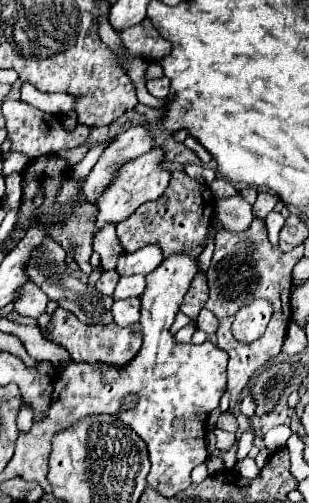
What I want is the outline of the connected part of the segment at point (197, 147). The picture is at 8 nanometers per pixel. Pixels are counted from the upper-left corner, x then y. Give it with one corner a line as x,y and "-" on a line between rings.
188,135
188,137
186,137
184,145
188,145
188,147
190,147
190,149
192,149
200,159
202,159
202,163
210,163
210,161
212,161
212,157
208,155
208,151
206,151
206,149
198,143
198,139
194,139
192,135

